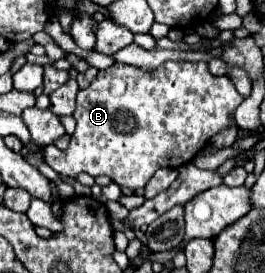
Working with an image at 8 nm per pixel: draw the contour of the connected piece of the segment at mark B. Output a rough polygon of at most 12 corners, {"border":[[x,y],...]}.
{"border":[[206,62],[100,70],[60,176],[138,190],[230,126]]}

